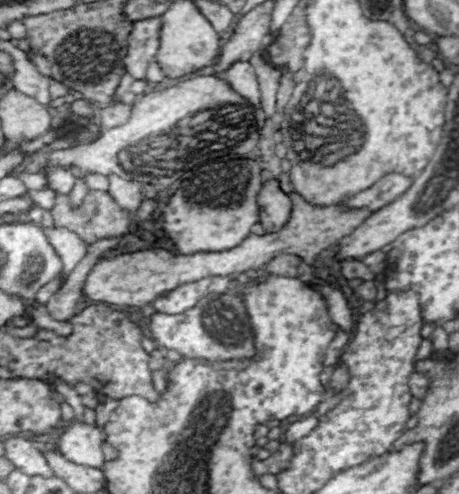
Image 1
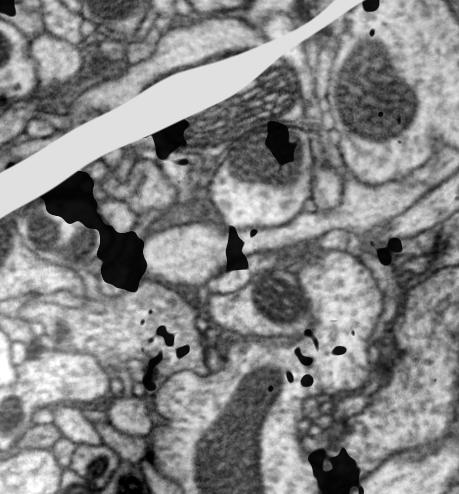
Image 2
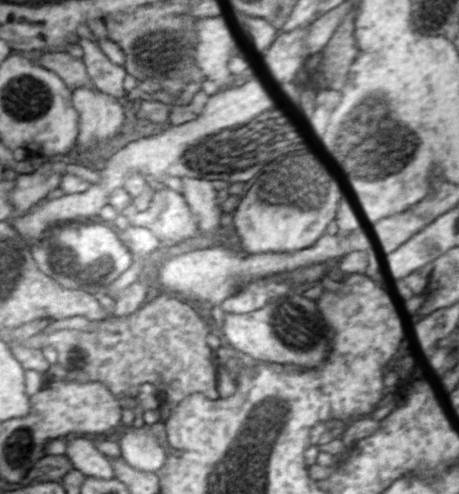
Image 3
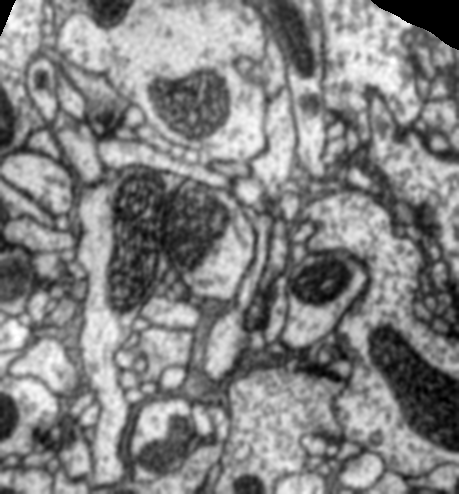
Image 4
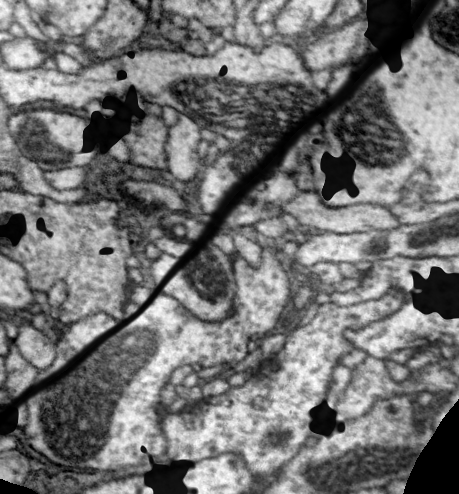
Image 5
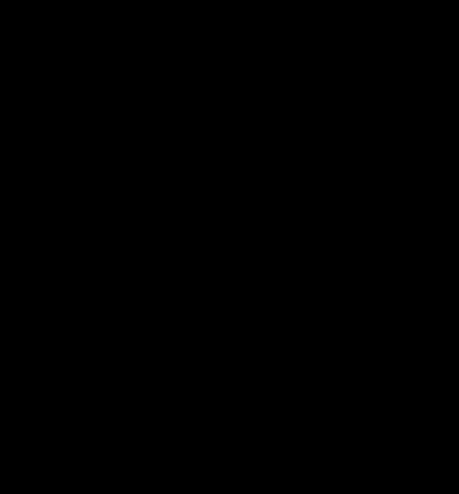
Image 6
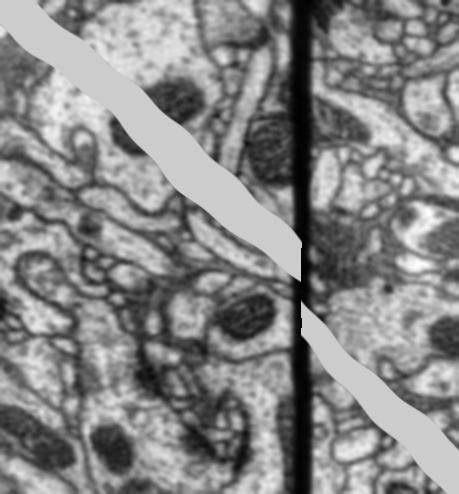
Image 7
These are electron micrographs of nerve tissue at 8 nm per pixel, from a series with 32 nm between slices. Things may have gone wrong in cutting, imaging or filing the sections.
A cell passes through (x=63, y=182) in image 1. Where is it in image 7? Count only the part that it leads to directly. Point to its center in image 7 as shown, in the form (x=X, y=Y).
(x=369, y=169)

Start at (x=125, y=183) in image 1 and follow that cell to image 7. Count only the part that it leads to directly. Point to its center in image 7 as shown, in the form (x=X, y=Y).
(x=321, y=186)

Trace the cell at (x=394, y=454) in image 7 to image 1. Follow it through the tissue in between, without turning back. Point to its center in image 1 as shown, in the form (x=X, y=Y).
(x=25, y=457)

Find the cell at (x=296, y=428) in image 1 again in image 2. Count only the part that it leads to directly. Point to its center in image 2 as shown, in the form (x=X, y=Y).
(x=353, y=405)

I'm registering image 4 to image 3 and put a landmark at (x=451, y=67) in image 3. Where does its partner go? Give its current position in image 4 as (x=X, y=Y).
(x=160, y=6)

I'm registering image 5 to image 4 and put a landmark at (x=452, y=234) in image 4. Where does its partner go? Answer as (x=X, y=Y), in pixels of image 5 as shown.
(x=257, y=396)

